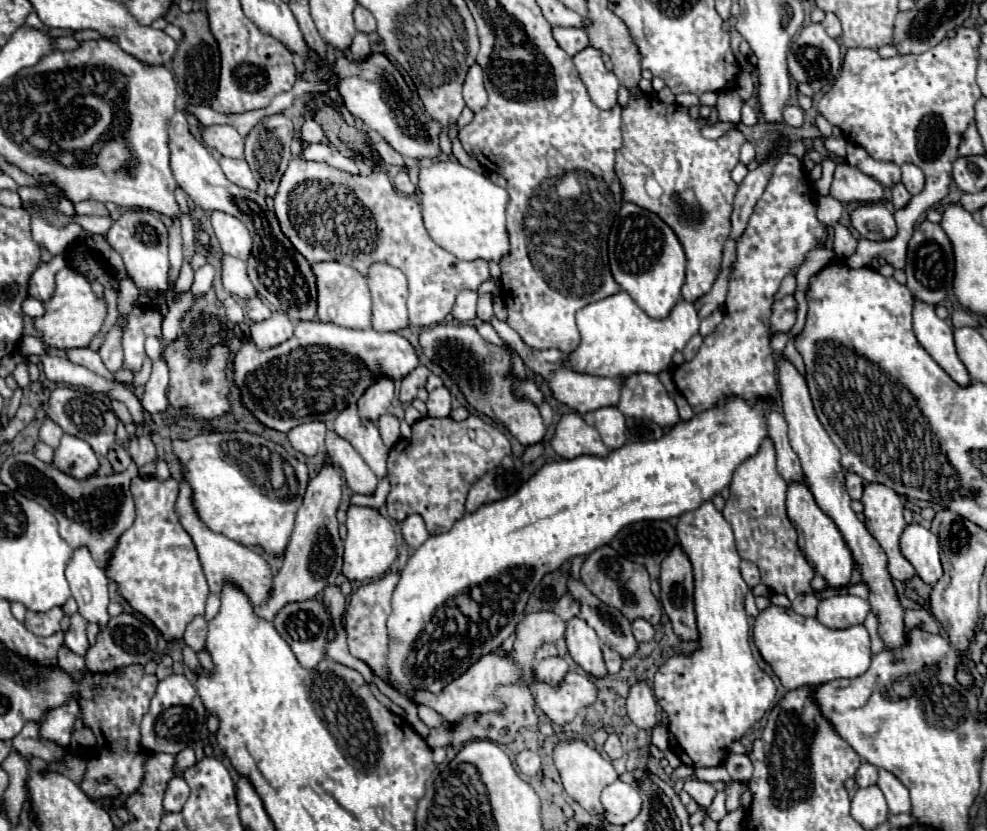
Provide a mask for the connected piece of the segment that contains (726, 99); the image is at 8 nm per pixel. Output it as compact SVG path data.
M726 90L718 94L718 102L716 102L716 110L718 110L718 118L722 122L740 122L740 108L742 108L742 100L734 90Z

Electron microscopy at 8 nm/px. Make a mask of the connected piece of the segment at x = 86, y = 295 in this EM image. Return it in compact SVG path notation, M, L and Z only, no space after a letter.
M64 268L56 274L54 296L44 302L46 314L34 318L34 326L42 332L42 342L52 348L84 348L90 344L94 334L100 330L106 316L106 300L96 298L90 290L90 282L80 276L74 268Z

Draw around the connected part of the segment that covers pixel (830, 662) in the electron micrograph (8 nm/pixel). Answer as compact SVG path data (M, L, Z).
M768 606L754 622L754 642L786 690L806 684L824 684L838 678L856 678L870 666L870 634L864 626L832 630L816 618L804 618L792 608Z

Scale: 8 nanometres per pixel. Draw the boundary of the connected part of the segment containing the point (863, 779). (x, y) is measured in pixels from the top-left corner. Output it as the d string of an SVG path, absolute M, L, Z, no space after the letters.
M862 762L860 764L860 768L856 770L856 774L854 774L854 780L856 780L856 784L858 786L872 786L872 784L876 784L876 780L878 780L878 768L876 766L872 766L872 764L868 764L868 762Z

